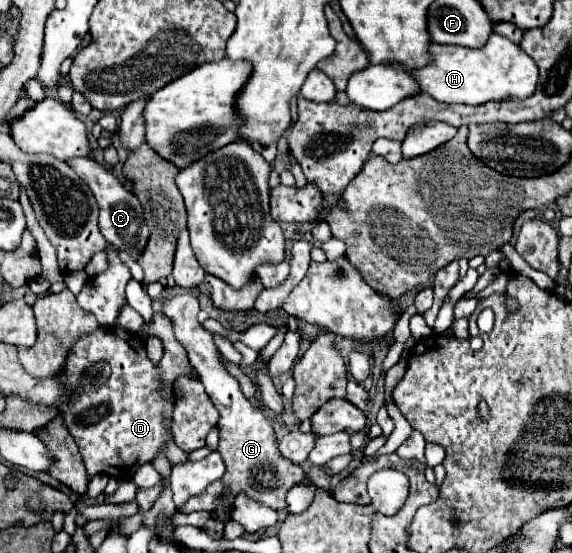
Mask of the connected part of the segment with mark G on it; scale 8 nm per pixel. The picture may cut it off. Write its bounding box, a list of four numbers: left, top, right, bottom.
[160,294,304,514]

